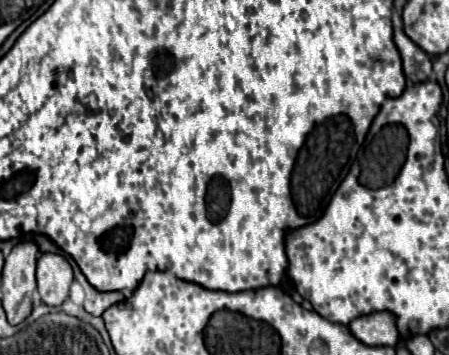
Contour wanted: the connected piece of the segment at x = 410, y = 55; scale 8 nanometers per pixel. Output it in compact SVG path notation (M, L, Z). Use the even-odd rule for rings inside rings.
M394 30L394 42L402 56L404 76L412 82L426 82L432 76L432 62L428 54L418 48L402 30Z

